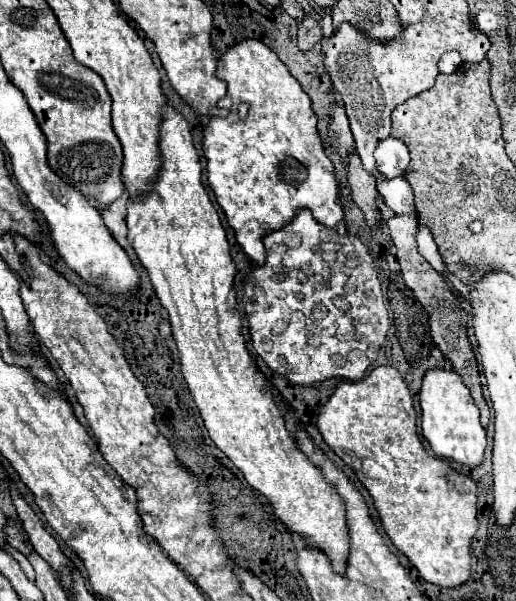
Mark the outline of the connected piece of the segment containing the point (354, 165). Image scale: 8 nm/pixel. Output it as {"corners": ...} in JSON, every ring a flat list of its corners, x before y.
{"corners":[[349,153,349,163,347,163,347,171,349,171,349,187,351,187,351,197,353,201,363,209,365,219,367,219,367,227,373,229,377,225,379,219,379,209,377,209,377,179,365,171,365,167,361,165,361,159,357,157,357,153]]}

